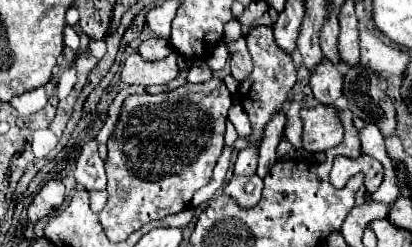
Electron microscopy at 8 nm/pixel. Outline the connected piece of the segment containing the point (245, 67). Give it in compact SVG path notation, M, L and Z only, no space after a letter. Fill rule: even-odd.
M240 38L236 42L226 42L226 44L230 48L230 68L232 68L232 76L238 82L242 82L252 72L252 60L250 60L250 52L248 52L246 40Z

